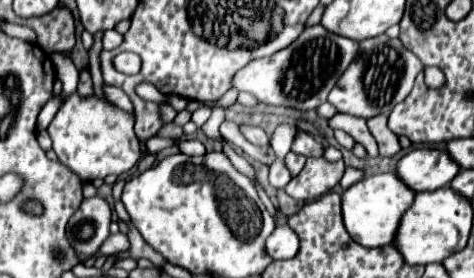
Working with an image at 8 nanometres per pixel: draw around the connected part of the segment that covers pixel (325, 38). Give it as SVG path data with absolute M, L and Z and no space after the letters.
M314 24L308 26L288 48L282 48L268 58L248 62L240 72L234 74L232 88L256 96L260 104L286 106L302 112L314 110L326 102L330 88L334 88L338 76L346 70L346 64L354 60L356 52L358 42L332 34L322 24Z

